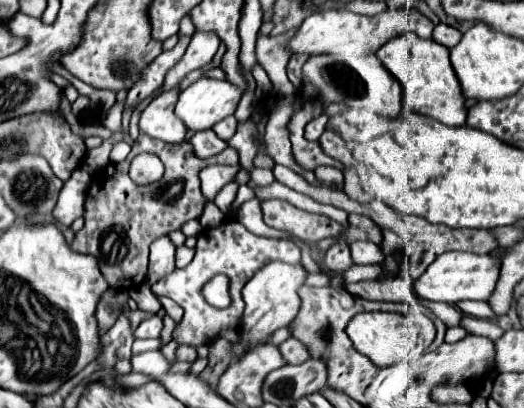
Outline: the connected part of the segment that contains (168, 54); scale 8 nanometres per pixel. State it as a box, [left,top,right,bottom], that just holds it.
[125,35,191,111]

